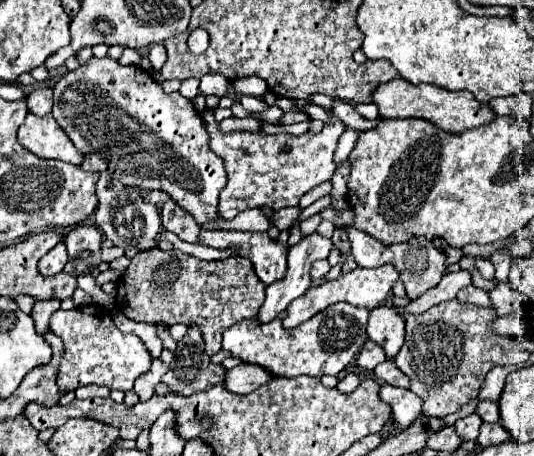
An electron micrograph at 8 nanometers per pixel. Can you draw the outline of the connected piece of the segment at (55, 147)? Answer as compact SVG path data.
M28 111L24 123L18 129L18 141L36 157L60 159L78 165L82 155L76 151L68 135L56 123L52 113L38 117Z

